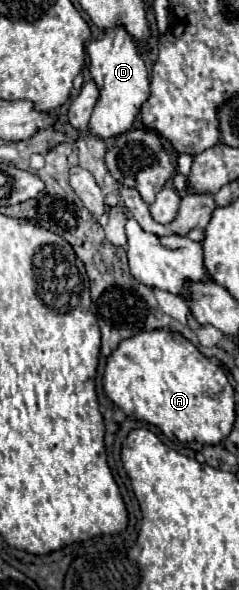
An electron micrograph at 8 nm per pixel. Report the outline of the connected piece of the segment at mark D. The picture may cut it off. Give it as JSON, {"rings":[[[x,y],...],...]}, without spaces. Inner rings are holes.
{"rings":[[[122,28],[108,30],[102,40],[92,40],[86,52],[90,56],[90,76],[100,90],[100,100],[94,108],[88,128],[98,138],[108,140],[132,128],[140,106],[150,96],[150,80],[136,42]]]}

